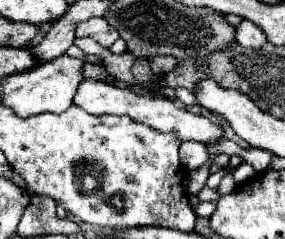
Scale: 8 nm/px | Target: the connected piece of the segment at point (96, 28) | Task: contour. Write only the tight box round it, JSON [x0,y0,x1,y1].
[76,17,120,47]

